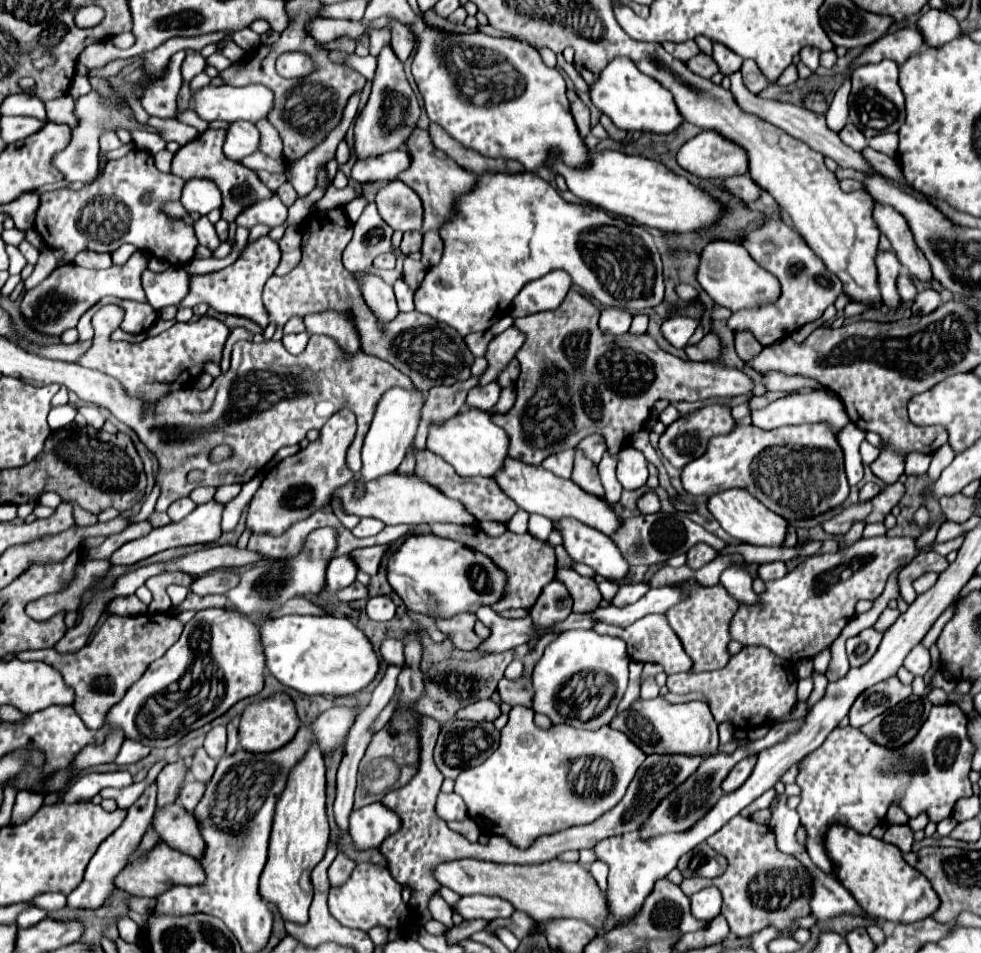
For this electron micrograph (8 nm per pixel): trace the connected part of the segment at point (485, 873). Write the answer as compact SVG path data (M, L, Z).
M453 860L435 866L433 876L437 882L459 896L467 894L485 894L485 896L499 896L513 904L515 910L529 914L533 920L551 920L551 918L581 918L593 928L601 928L607 918L607 900L605 894L599 890L597 882L583 868L579 862L543 862L533 866L519 866L519 864L495 864L483 860Z

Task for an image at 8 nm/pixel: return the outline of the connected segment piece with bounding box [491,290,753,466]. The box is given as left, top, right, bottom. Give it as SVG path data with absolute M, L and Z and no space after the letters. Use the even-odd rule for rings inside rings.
M569 290L559 308L515 320L515 326L527 336L525 344L517 352L517 360L521 364L521 372L515 382L517 402L507 414L491 414L491 420L509 436L509 458L521 458L521 462L537 466L549 454L575 448L587 434L601 434L607 442L607 450L617 452L631 440L635 432L645 428L651 406L661 398L673 402L695 402L707 398L733 398L753 390L753 382L749 380L749 376L737 368L729 368L721 362L681 360L663 352L649 334L601 334L597 320L599 308L575 290Z

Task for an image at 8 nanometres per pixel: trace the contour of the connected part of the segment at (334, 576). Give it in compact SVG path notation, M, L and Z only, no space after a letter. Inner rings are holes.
M339 556L339 558L333 558L333 562L329 562L325 584L329 590L337 592L349 586L351 582L355 582L355 576L357 576L355 562L349 556Z

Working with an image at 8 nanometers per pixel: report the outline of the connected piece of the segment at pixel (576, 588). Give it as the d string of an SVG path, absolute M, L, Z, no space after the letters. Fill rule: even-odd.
M559 568L555 578L563 582L565 588L569 590L573 598L573 612L591 612L597 608L601 592L597 590L597 586L593 586L593 578L579 576L569 568Z

